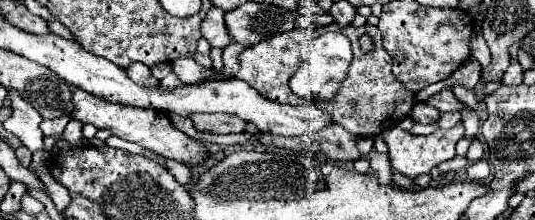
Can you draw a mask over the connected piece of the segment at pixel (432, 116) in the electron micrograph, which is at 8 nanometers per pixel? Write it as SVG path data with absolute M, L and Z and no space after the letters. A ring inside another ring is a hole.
M419 104L419 108L415 108L415 112L411 112L411 118L415 122L421 122L421 124L433 124L439 120L439 110L429 106L429 104Z

